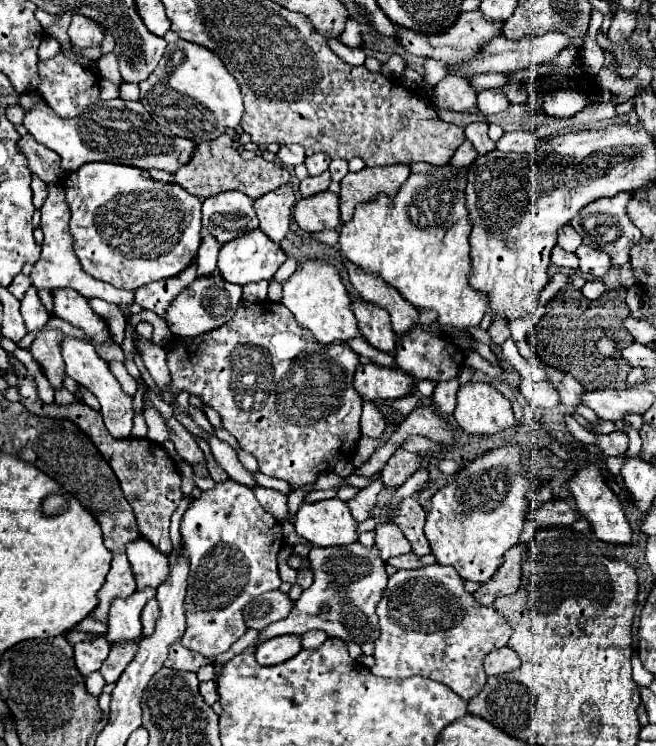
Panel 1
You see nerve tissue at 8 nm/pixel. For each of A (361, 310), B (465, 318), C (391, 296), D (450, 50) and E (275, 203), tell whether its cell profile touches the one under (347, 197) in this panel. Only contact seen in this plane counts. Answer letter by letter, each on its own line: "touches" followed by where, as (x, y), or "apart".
A: apart
B: touches (373, 197)
C: apart
D: apart
E: apart

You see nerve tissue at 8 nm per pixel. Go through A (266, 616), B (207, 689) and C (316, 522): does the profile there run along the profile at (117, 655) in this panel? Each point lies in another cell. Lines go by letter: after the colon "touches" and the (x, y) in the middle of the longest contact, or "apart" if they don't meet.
A: apart
B: apart
C: apart

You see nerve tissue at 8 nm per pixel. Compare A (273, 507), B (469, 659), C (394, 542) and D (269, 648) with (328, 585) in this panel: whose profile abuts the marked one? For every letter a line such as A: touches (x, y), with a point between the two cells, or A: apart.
A: apart
B: touches (376, 612)
C: touches (379, 553)
D: touches (280, 635)

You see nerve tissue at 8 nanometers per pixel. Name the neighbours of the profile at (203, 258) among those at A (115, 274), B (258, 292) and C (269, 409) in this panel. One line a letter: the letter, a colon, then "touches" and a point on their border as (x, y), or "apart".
A: touches (198, 248)
B: apart
C: apart

